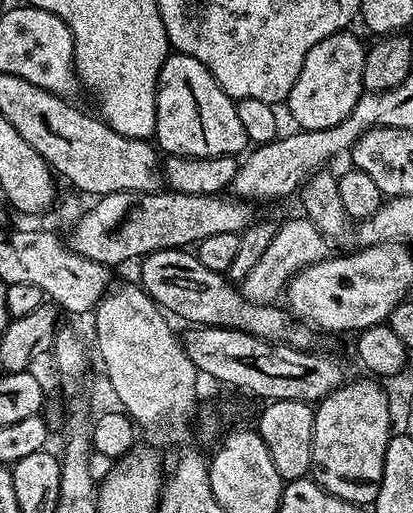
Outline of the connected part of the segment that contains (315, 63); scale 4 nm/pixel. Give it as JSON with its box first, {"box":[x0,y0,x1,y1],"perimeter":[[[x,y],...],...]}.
{"box":[288,30,368,131],"perimeter":[[[344,30],[324,37],[324,41],[312,45],[308,57],[304,57],[304,69],[300,69],[300,77],[296,77],[296,85],[292,85],[288,100],[290,115],[303,131],[323,131],[338,127],[340,121],[352,113],[356,101],[364,93],[362,78],[368,47],[350,34],[349,30]]]}

